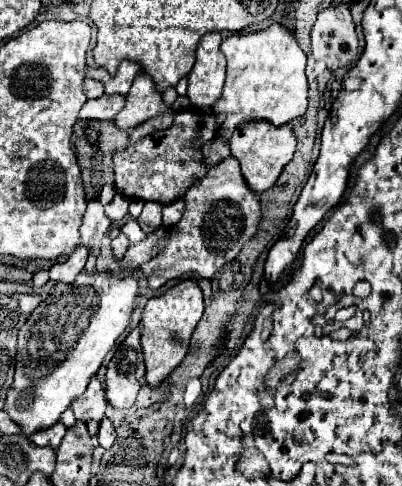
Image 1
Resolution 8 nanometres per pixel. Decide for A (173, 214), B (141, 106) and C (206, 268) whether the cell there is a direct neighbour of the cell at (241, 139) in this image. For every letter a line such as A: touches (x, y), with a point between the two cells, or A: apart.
A: apart
B: apart
C: touches (243, 176)

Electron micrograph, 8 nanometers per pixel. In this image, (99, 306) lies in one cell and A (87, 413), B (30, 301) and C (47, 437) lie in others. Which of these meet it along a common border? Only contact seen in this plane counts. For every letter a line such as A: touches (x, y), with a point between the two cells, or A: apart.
A: touches (83, 392)
B: touches (35, 308)
C: touches (44, 430)

